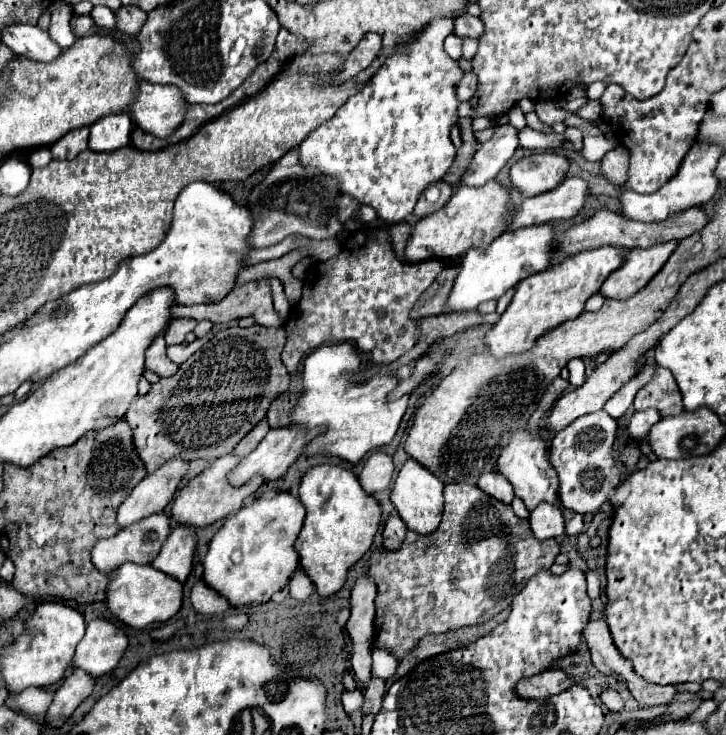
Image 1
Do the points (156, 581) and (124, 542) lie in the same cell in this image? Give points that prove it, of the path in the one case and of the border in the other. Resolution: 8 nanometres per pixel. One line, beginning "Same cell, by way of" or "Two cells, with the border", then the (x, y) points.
Two cells, with the border (109, 575), (116, 568), (130, 562), (151, 565)

